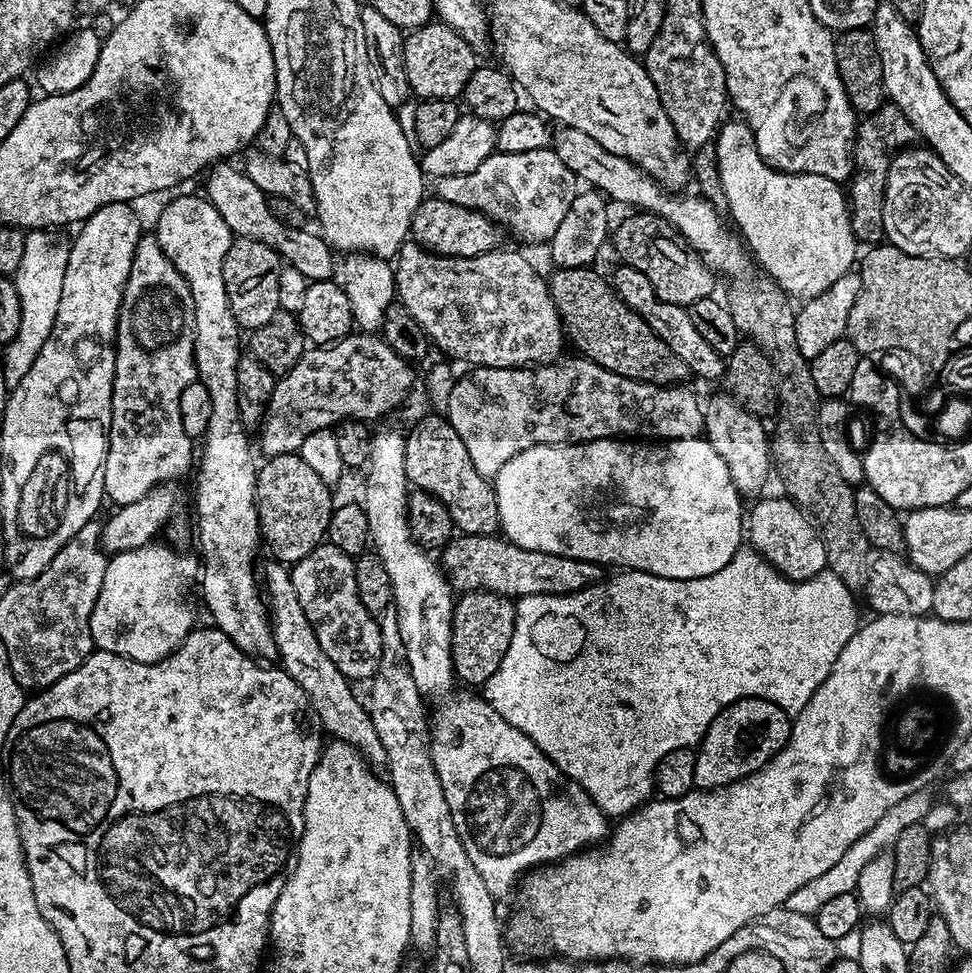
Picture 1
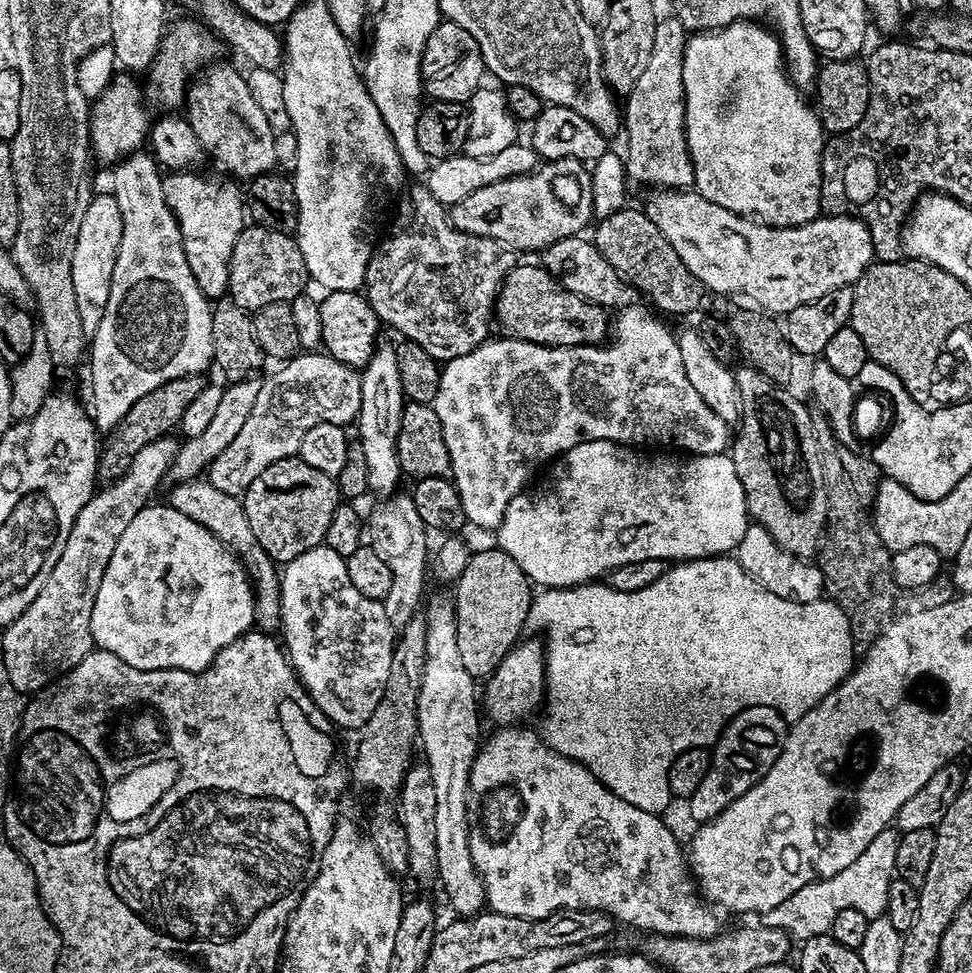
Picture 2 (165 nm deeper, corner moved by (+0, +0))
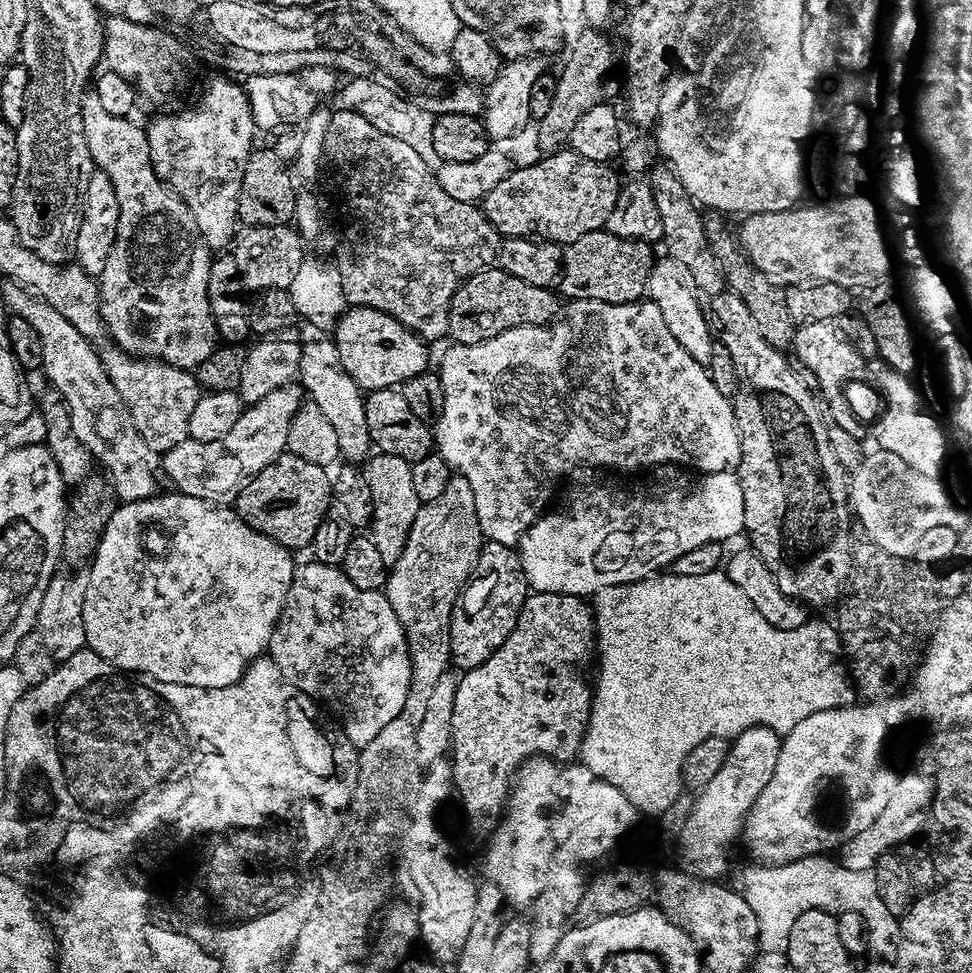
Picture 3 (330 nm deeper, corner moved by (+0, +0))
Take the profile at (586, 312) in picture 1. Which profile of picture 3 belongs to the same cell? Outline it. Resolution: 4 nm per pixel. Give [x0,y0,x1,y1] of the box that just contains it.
[448,266,562,344]

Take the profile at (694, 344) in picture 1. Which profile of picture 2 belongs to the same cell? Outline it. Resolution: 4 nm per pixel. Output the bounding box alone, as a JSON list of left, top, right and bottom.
[539,234,638,310]

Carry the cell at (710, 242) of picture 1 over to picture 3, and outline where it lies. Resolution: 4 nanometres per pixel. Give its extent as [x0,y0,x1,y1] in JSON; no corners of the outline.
[738,194,892,290]

